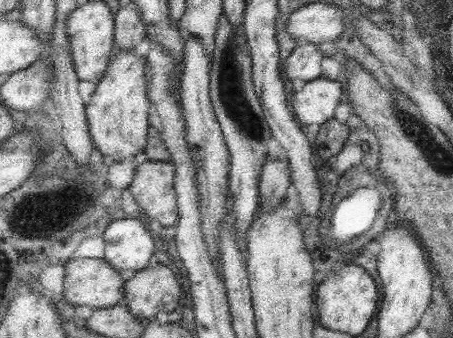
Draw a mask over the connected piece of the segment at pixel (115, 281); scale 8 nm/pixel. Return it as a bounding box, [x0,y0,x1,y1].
[62,258,123,308]

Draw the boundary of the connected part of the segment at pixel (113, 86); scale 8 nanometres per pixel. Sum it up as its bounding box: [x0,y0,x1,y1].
[84,4,150,164]

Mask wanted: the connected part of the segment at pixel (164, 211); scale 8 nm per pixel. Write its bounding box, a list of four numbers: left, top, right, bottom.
[127,160,175,227]

